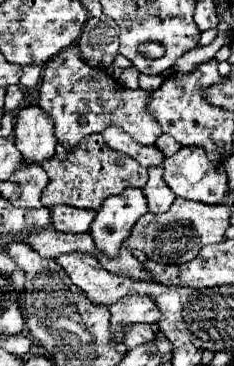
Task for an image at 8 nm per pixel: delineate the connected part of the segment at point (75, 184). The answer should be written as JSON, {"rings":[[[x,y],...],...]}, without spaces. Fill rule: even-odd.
{"rings":[[[90,134],[78,144],[76,150],[68,152],[62,148],[62,144],[56,146],[56,154],[50,160],[44,160],[40,164],[48,178],[50,184],[42,192],[42,204],[44,206],[56,206],[56,204],[66,204],[74,208],[86,208],[86,210],[98,210],[102,200],[108,196],[122,194],[126,188],[142,188],[148,180],[148,172],[144,166],[140,166],[136,160],[130,156],[112,150],[106,146],[102,134]]]}

